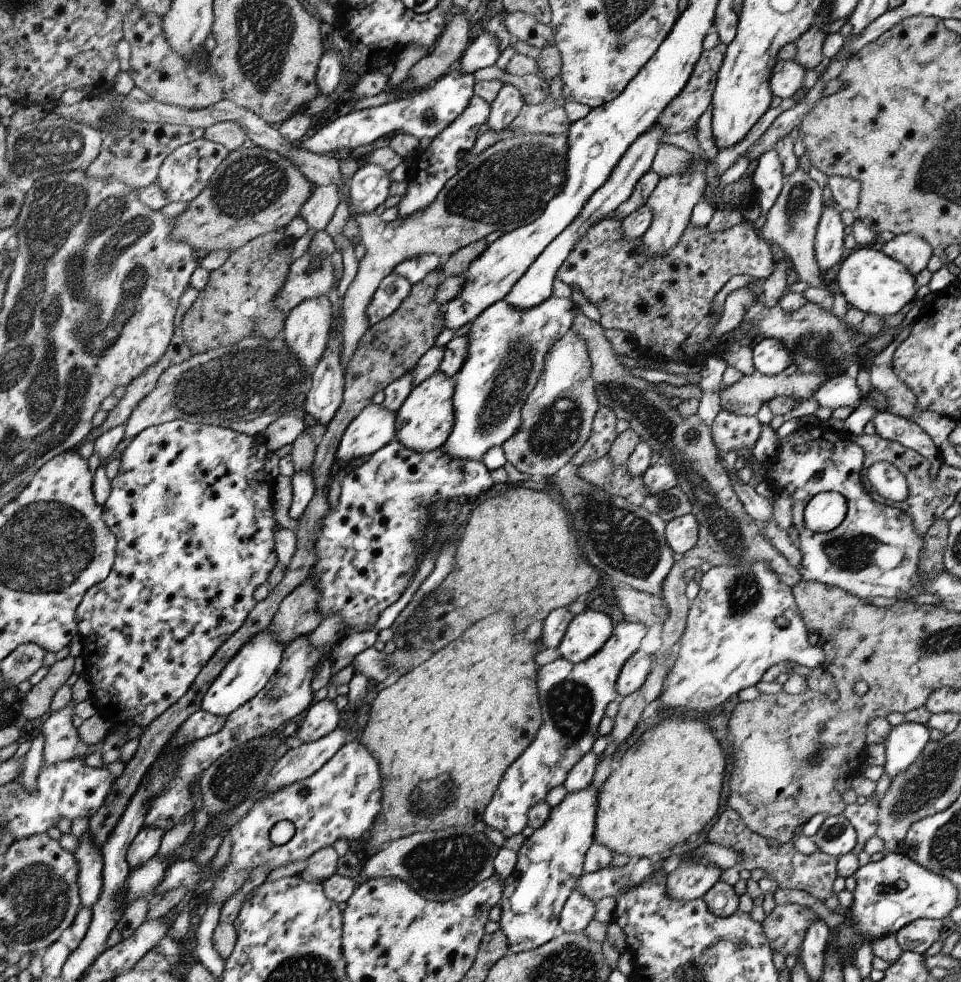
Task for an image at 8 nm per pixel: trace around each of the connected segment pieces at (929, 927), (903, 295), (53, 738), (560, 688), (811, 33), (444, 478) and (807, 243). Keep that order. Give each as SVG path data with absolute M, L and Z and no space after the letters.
M917 919L896 932L896 941L902 951L923 956L938 941L942 932L941 919Z
M873 245L854 250L842 264L834 283L849 307L856 308L865 314L875 314L881 317L894 315L912 300L919 299L924 291L915 285L916 276L904 267L902 262L889 258Z
M69 702L62 710L50 714L42 728L41 735L44 736L44 758L42 766L50 766L56 762L72 760L72 758L84 758L91 755L96 744L88 746L78 738L78 730L74 727L72 716L76 702Z
M628 619L618 622L614 627L614 636L592 659L572 664L564 658L558 658L542 666L537 678L540 690L543 727L537 739L530 744L530 752L506 772L506 780L502 780L502 788L498 788L498 796L494 796L494 804L486 808L483 822L502 832L506 838L512 837L529 825L529 812L534 804L544 802L549 794L558 786L562 786L569 778L573 768L589 754L598 724L604 716L606 706L618 698L616 682L618 674L638 650L642 638L646 636L646 626L642 622L630 622Z
M817 23L811 26L811 28L800 36L796 43L795 62L798 62L800 66L804 66L808 72L810 69L814 69L823 60L822 48L823 42L826 40L826 34L823 31L824 24Z
M392 440L386 447L380 448L374 455L371 455L366 462L361 466L354 468L351 472L346 474L344 480L341 483L341 494L338 498L338 504L336 506L330 506L326 516L324 516L324 522L322 522L322 530L320 530L320 538L316 540L316 546L314 546L314 552L316 552L316 560L308 572L308 578L314 580L314 590L320 594L320 600L318 600L318 606L316 606L316 612L320 614L320 620L329 618L331 615L338 616L345 624L344 630L341 631L340 638L347 635L366 632L372 630L378 621L378 614L388 608L399 600L402 596L402 592L406 590L408 582L412 580L412 574L414 574L414 566L416 566L416 556L420 554L422 546L418 544L418 540L423 538L424 534L424 522L426 522L426 506L430 502L436 500L436 494L438 498L450 498L454 496L458 499L464 499L468 497L477 497L484 492L488 492L490 488L494 486L494 480L492 480L491 472L488 470L488 466L484 465L484 462L478 460L460 460L456 456L450 456L444 448L434 448L431 452L413 452L412 449L406 448L401 441Z
M798 166L786 177L786 182L776 204L768 210L766 222L760 230L762 240L768 244L774 242L780 253L786 257L790 267L796 272L801 282L814 288L831 288L824 283L824 273L820 272L815 258L815 236L822 218L824 190L809 176L808 172Z

